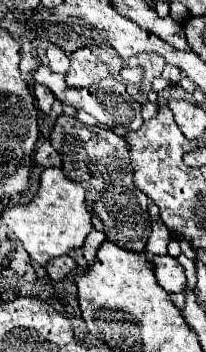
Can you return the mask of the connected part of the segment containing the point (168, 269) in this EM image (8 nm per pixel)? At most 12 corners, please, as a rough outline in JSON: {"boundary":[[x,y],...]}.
{"boundary":[[170,255],[152,257],[158,283],[184,293],[184,269]]}

